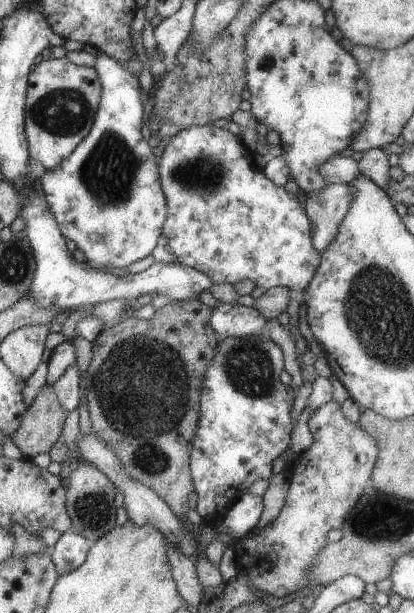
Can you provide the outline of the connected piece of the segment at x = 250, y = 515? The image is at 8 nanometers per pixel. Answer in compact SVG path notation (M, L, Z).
M244 492L239 499L229 507L224 519L220 522L225 526L231 540L241 538L245 533L252 533L262 511L262 497Z

